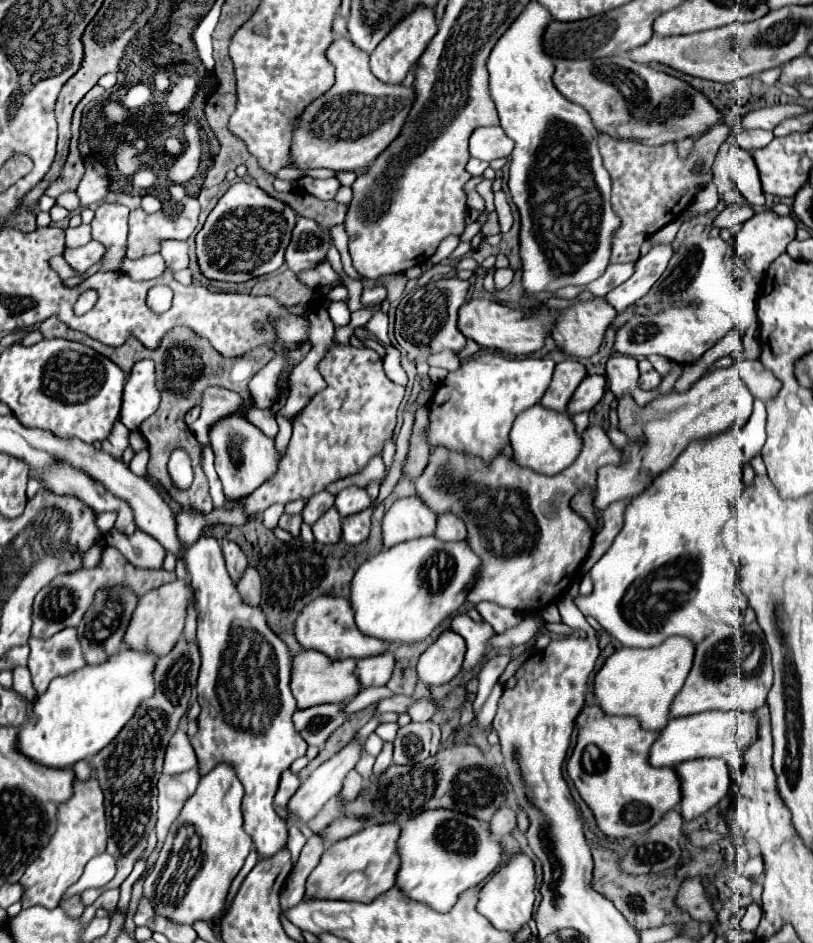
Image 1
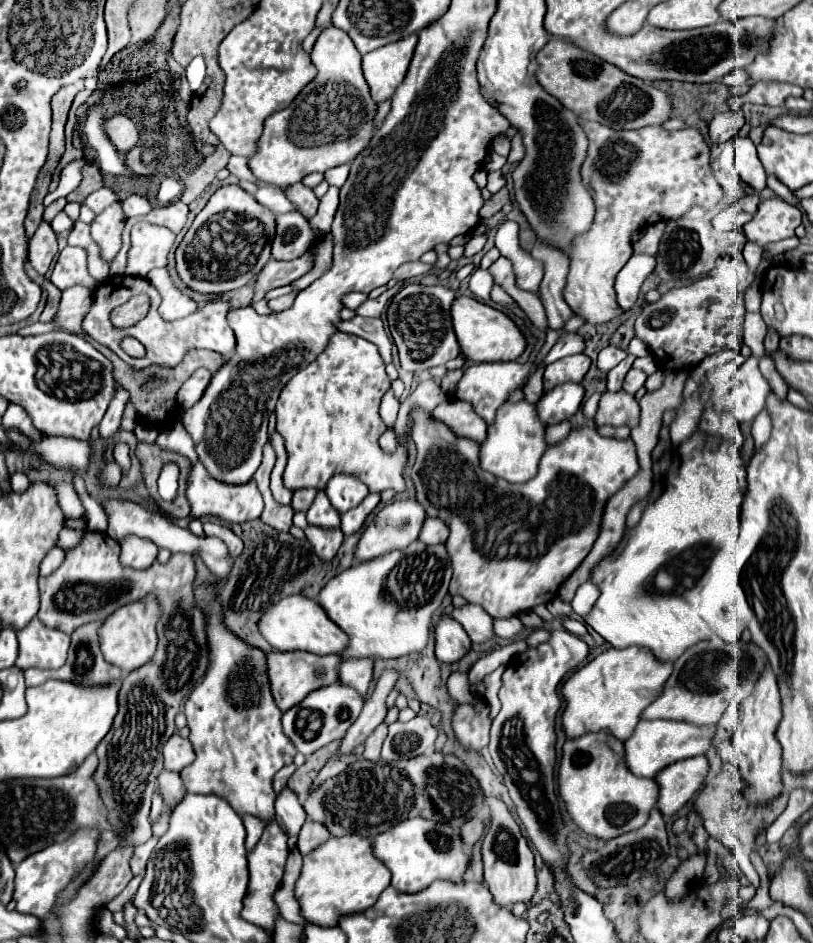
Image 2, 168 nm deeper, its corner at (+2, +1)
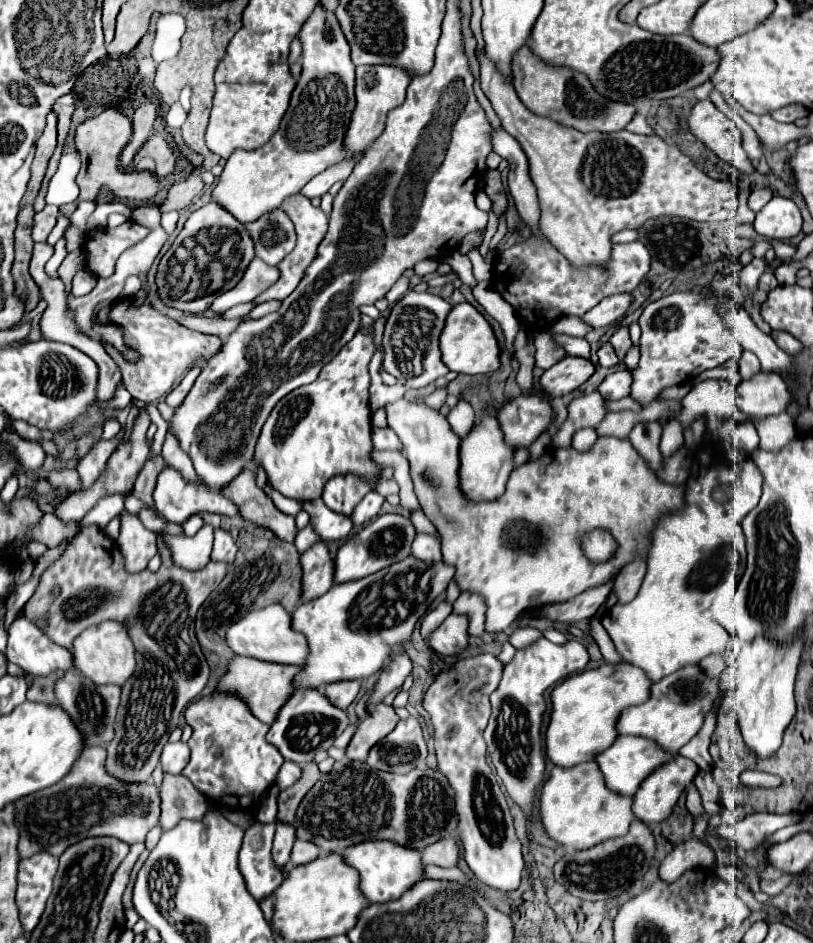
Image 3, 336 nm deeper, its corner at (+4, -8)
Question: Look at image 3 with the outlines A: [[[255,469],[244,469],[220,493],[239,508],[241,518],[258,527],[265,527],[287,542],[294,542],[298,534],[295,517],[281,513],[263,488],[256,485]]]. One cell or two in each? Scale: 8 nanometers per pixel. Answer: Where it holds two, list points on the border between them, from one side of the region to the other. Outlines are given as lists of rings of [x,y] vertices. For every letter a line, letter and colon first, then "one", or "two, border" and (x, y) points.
A: one

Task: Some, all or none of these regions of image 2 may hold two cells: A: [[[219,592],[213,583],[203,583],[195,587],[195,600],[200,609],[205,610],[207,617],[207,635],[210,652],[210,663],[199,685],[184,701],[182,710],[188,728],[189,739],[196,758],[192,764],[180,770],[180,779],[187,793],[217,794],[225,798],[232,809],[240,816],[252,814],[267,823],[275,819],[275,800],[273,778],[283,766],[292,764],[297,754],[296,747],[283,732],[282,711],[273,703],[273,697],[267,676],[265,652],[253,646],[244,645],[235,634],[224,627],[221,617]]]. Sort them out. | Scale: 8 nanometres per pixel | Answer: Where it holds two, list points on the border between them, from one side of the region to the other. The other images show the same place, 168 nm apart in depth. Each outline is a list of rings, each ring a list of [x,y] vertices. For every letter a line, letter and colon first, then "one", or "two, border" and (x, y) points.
A: one

